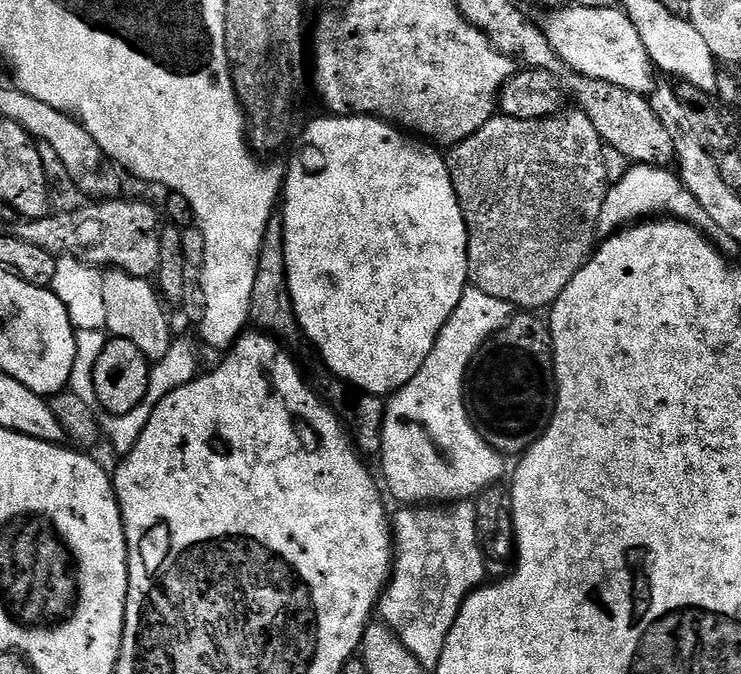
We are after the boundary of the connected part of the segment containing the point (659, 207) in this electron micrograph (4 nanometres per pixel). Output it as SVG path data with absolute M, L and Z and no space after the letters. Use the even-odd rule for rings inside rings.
M632 164L620 181L609 187L602 203L602 212L599 223L599 235L607 238L613 235L614 230L631 226L645 218L656 218L661 214L682 220L693 228L708 230L712 228L710 218L702 206L698 206L698 198L684 188L679 175L668 168L655 168L649 164ZM659 212L664 212L660 213ZM657 215L657 216L656 216Z

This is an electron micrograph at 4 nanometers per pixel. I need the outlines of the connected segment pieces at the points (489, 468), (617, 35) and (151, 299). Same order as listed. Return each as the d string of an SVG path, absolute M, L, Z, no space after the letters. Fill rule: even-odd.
M471 286L465 288L464 293L462 294L462 302L458 302L458 306L454 310L454 314L450 314L446 326L442 326L438 338L434 342L434 350L430 350L426 362L422 362L422 370L418 370L418 374L414 374L414 378L410 378L410 382L406 382L406 386L402 386L400 391L395 393L395 395L387 401L384 410L384 441L380 447L380 456L382 457L382 461L384 460L385 481L383 480L383 483L386 485L386 488L386 483L388 483L388 488L392 491L393 498L401 500L399 502L401 505L428 506L433 502L468 502L479 496L481 492L485 492L487 488L492 487L494 484L499 484L505 479L505 457L494 451L493 448L476 433L472 421L468 419L468 411L464 405L464 375L468 372L468 368L472 364L472 359L476 357L476 351L478 351L492 335L500 331L505 324L509 323L513 312L514 309L512 305L502 302L498 298L490 298L490 294L482 294L482 290L478 290Z
M569 6L549 11L542 27L550 46L566 62L566 66L573 72L580 72L590 78L602 78L602 82L614 82L614 86L622 86L622 90L634 90L645 94L651 93L654 87L652 59L646 54L646 46L642 46L642 38L638 38L638 30L634 30L634 22L619 7L606 10Z
M113 268L104 272L102 294L106 305L107 331L117 340L134 342L134 346L142 350L142 354L149 362L166 358L166 350L170 350L174 333L168 325L168 316L164 313L165 305L153 281L134 278L120 268Z

